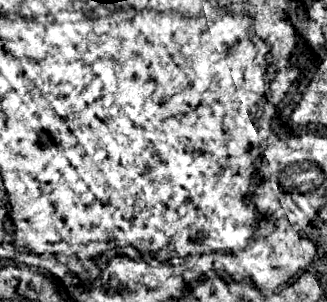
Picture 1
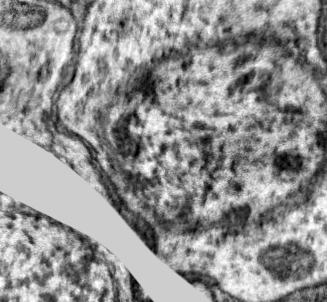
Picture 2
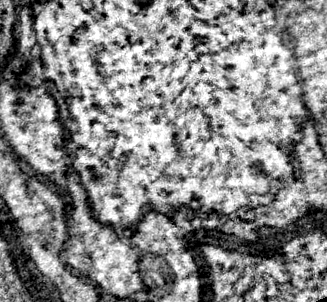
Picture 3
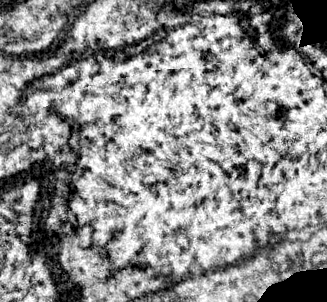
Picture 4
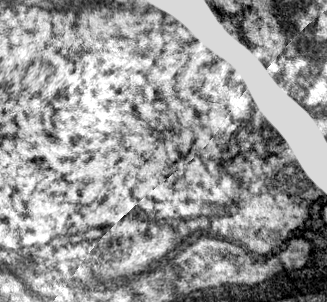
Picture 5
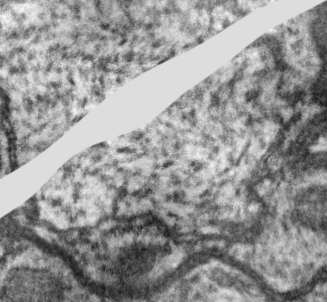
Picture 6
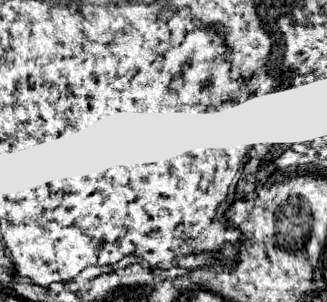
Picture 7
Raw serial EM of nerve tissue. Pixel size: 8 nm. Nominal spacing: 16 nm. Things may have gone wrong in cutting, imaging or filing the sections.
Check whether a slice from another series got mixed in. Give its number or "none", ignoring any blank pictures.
2

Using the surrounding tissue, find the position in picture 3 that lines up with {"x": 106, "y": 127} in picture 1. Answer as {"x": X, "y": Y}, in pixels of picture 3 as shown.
{"x": 173, "y": 55}

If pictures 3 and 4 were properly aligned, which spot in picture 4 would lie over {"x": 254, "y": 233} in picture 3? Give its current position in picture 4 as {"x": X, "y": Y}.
{"x": 50, "y": 232}

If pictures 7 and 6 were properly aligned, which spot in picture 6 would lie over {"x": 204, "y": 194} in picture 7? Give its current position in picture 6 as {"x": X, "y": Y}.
{"x": 234, "y": 164}

